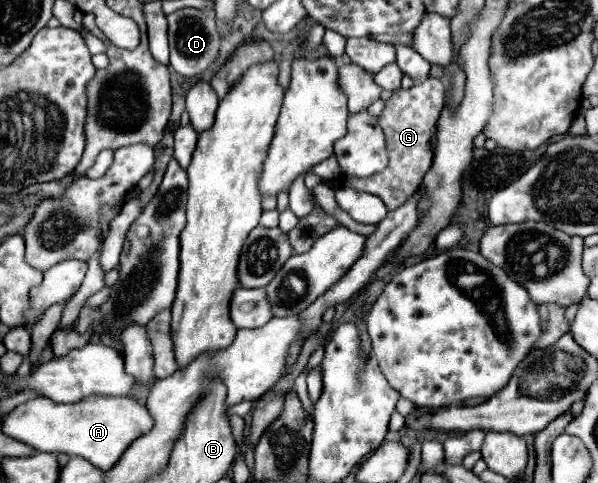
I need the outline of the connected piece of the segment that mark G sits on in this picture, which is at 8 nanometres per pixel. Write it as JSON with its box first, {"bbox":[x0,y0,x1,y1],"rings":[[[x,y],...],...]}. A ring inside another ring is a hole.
{"bbox":[344,77,446,211],"rings":[[[426,77],[424,81],[412,85],[406,91],[404,89],[394,91],[394,95],[388,99],[382,115],[378,117],[378,123],[384,123],[388,167],[370,177],[350,177],[350,179],[344,177],[344,183],[356,191],[366,191],[366,193],[378,195],[390,211],[402,207],[418,191],[424,173],[430,169],[430,163],[432,163],[430,139],[436,129],[438,115],[444,107],[444,95],[446,95],[444,83],[434,77]]]}

